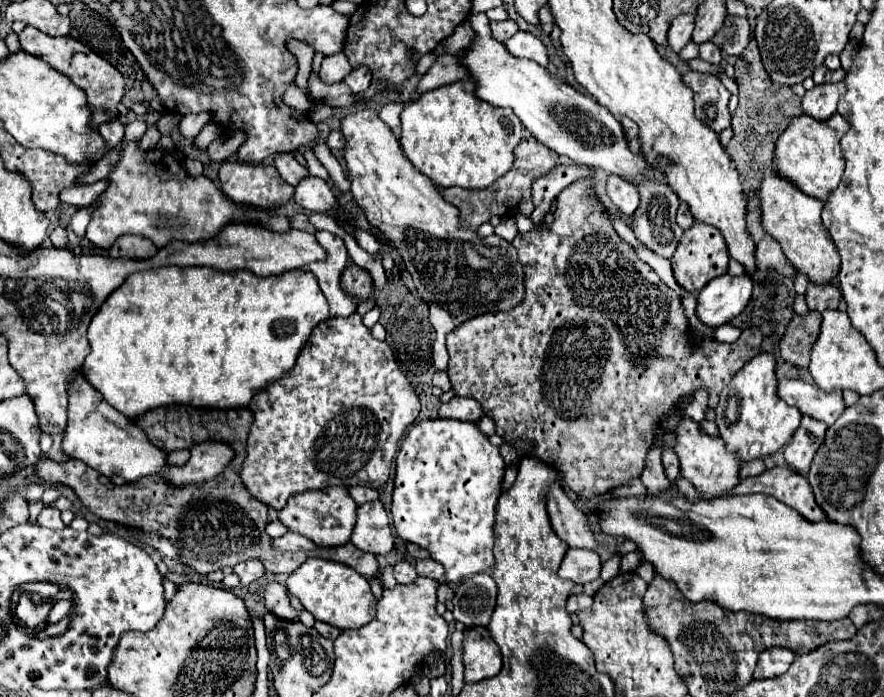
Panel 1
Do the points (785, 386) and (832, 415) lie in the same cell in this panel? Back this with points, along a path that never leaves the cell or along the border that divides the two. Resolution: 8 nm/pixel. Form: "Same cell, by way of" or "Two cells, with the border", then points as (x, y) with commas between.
Same cell, by way of (808, 399)

